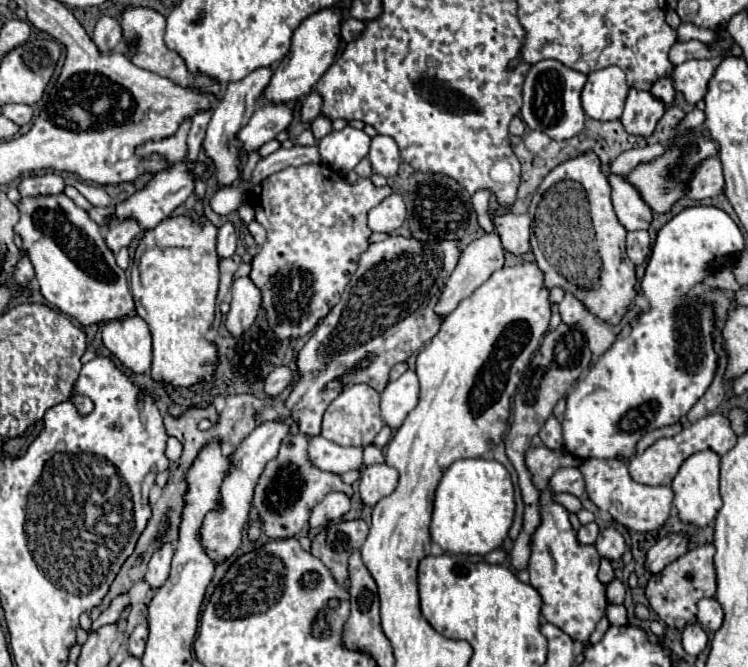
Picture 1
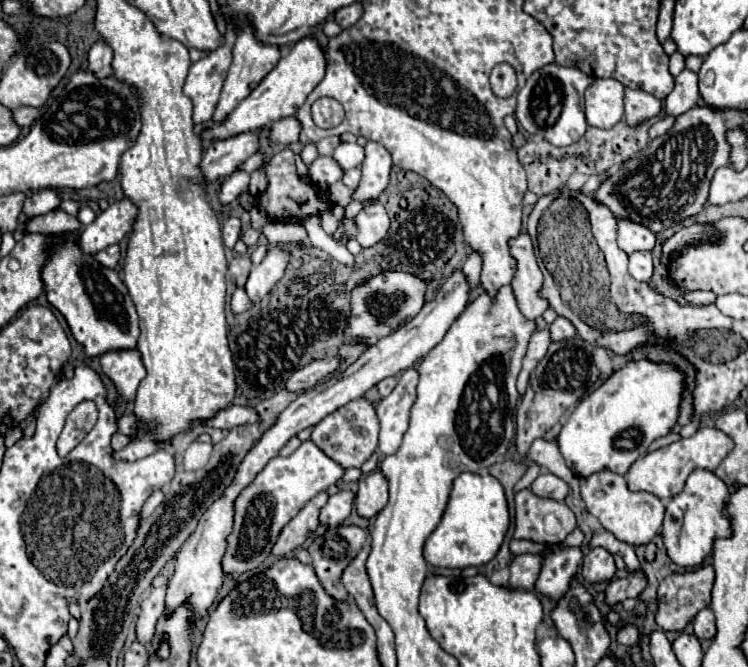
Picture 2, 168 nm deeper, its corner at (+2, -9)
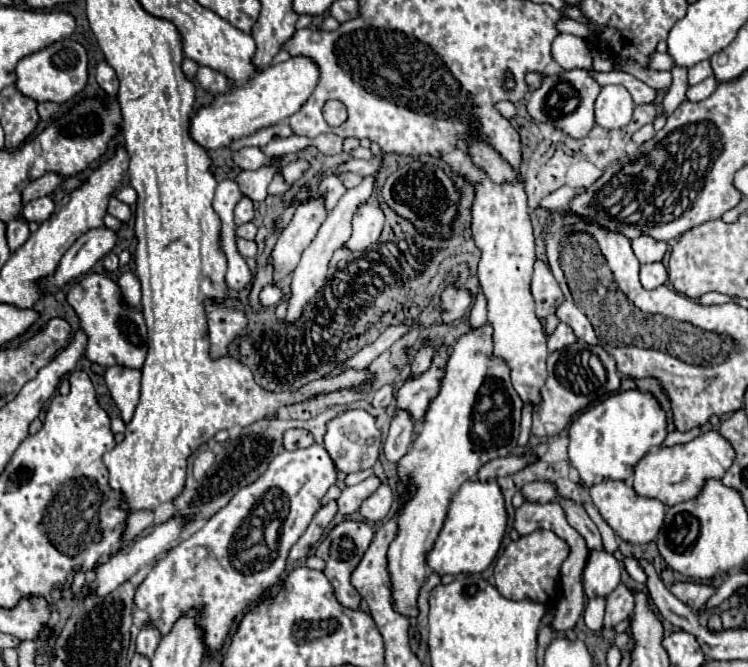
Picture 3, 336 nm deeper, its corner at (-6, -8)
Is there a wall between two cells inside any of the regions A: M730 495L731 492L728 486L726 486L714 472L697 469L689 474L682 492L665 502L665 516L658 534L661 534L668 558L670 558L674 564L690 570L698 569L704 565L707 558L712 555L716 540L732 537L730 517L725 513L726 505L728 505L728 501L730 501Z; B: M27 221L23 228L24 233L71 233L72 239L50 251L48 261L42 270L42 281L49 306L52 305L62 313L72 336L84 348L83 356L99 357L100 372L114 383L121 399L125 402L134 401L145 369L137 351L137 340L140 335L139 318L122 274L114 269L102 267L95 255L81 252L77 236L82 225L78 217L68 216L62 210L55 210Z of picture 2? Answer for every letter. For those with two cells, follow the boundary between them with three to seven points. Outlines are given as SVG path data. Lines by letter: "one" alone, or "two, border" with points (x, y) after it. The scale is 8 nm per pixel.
A: one
B: two, border (136, 349), (106, 351), (98, 356)

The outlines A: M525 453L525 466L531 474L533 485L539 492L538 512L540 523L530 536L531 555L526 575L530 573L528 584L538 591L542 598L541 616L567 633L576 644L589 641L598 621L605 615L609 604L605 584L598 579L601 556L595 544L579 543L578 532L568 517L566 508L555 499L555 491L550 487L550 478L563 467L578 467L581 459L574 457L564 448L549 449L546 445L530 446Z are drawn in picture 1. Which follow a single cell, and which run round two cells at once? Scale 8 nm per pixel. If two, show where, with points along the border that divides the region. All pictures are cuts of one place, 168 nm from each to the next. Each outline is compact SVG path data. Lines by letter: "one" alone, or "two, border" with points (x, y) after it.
A: one

